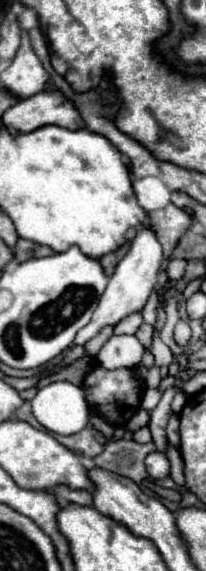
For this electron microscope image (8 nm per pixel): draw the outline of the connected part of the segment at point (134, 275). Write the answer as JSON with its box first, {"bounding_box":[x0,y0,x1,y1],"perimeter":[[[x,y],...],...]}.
{"bounding_box":[76,228,164,346],"perimeter":[[[144,228],[142,232],[136,234],[136,238],[132,238],[130,250],[120,260],[112,278],[108,280],[108,286],[106,286],[106,290],[100,298],[100,304],[98,304],[92,320],[82,330],[78,330],[76,346],[84,346],[88,340],[98,336],[104,326],[116,326],[120,320],[128,318],[130,314],[144,310],[144,306],[148,302],[148,296],[150,296],[152,288],[156,286],[156,278],[158,278],[158,272],[160,272],[160,266],[162,266],[162,258],[164,258],[162,256],[162,246],[160,246],[154,230]]]}

